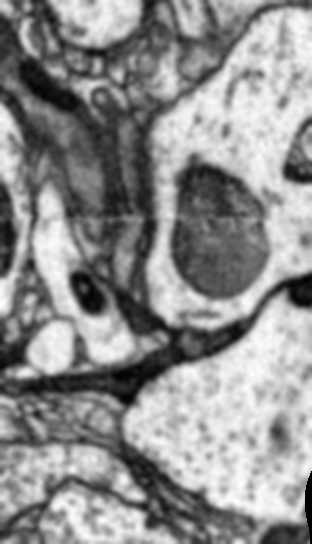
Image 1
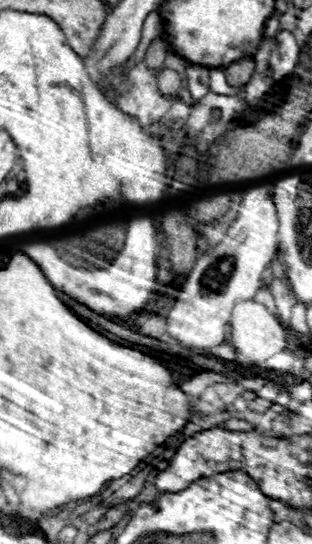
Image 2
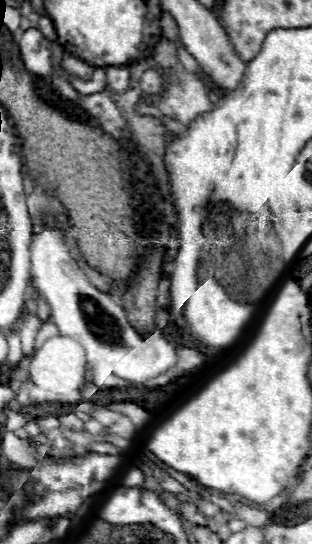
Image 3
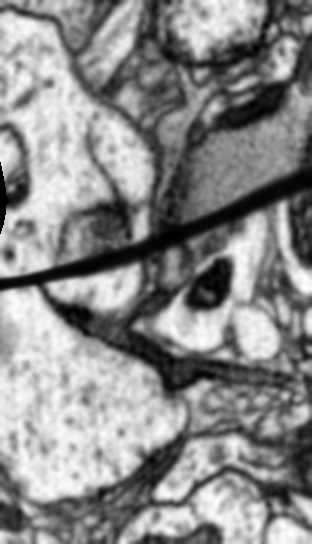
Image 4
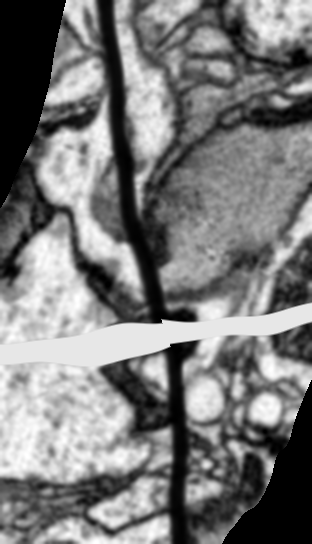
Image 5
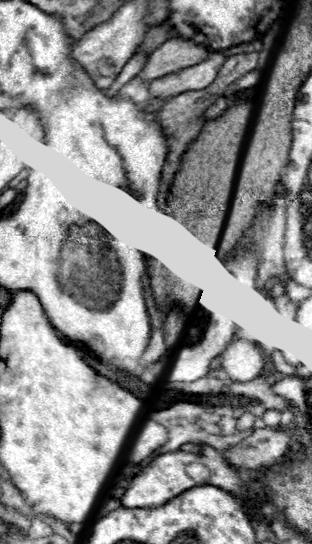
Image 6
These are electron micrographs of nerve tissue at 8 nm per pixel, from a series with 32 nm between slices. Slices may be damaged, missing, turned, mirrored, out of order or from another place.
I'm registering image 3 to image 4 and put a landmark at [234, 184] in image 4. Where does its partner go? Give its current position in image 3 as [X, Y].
[87, 178]

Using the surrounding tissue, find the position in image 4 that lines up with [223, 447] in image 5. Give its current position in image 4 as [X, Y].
[295, 373]

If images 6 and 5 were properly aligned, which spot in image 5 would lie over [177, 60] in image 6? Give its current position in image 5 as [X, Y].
[210, 47]

